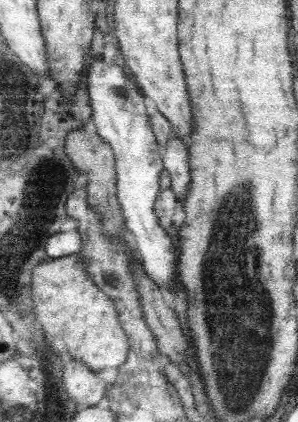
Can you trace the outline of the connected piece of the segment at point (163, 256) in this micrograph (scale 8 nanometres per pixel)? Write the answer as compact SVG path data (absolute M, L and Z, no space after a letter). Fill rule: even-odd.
M101 55L97 58L91 63L86 79L90 118L95 125L96 135L109 146L114 156L116 201L122 214L124 230L148 278L165 288L175 288L175 248L159 226L154 213L163 168L162 150L154 139L148 121L149 105L137 85L125 77L122 68L115 63L104 63Z

